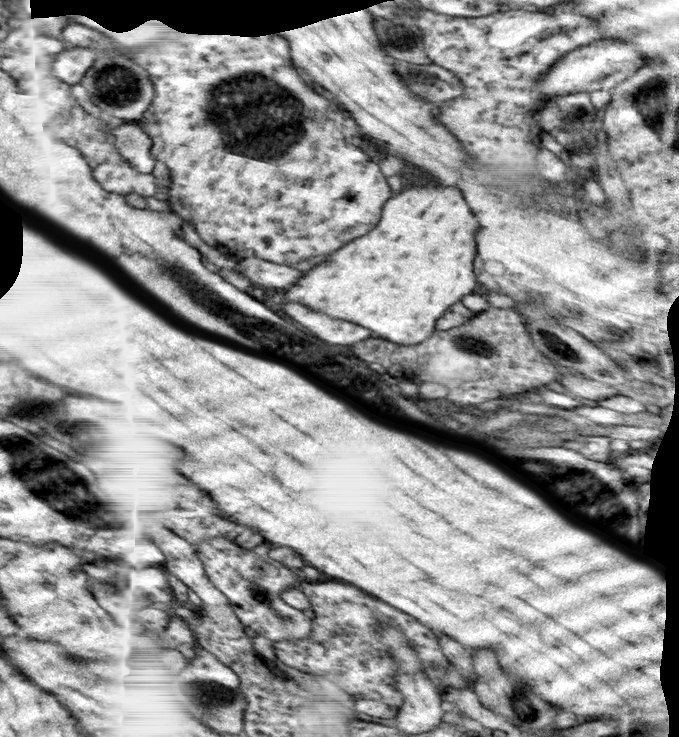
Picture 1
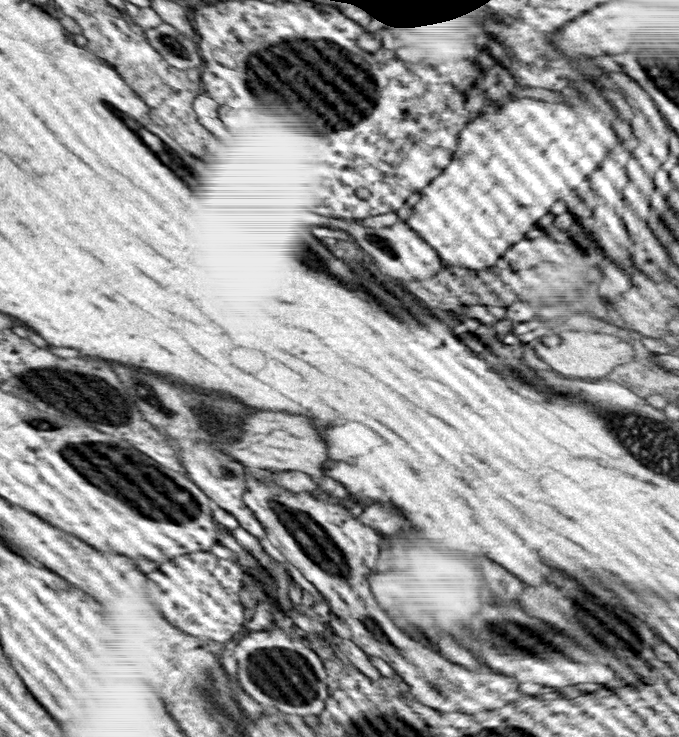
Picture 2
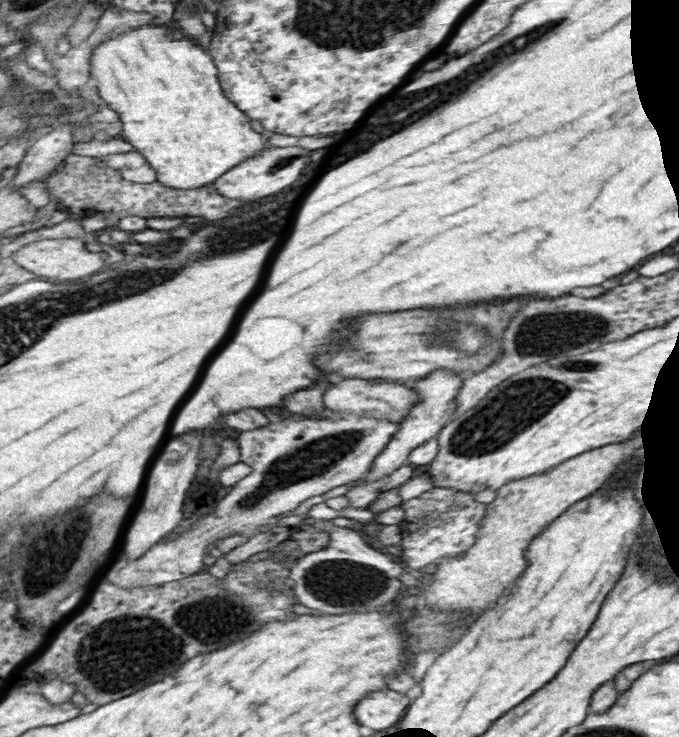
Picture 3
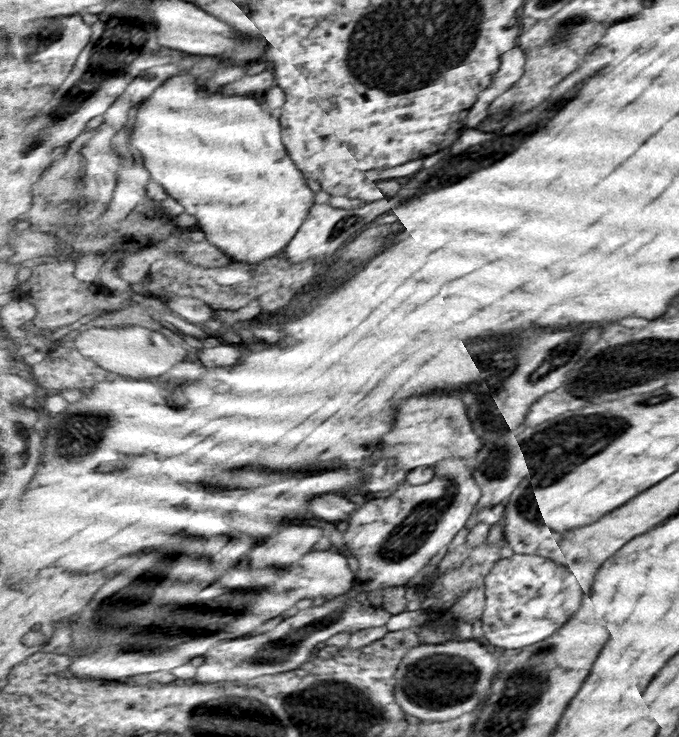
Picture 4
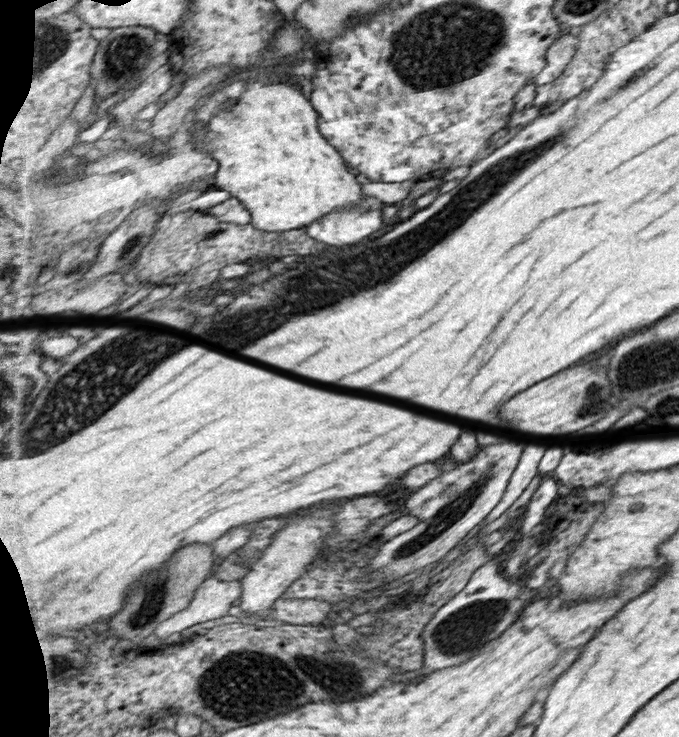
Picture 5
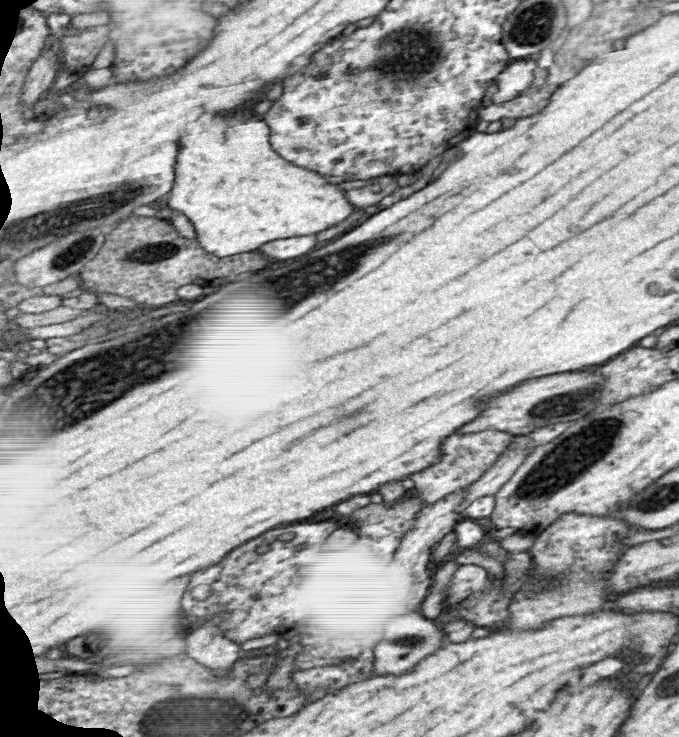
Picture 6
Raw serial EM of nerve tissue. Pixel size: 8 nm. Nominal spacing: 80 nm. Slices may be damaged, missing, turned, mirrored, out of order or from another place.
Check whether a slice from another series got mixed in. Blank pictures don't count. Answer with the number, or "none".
none

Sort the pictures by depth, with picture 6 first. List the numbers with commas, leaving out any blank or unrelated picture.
6, 1, 5, 3, 2, 4

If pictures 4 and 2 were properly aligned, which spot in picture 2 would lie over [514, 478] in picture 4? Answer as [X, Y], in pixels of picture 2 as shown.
[202, 482]

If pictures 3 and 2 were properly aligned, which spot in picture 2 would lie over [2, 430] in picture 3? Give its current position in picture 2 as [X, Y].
[663, 538]

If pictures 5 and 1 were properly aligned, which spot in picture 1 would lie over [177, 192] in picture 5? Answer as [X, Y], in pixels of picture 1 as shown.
[509, 290]

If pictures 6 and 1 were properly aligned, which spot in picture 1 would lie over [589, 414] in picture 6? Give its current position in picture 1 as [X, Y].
[43, 435]

